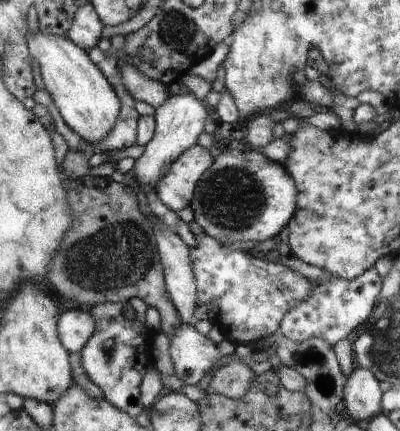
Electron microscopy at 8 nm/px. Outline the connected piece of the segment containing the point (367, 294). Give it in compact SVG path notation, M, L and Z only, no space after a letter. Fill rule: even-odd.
M375 268L356 279L342 279L339 275L332 275L330 279L322 277L322 279L312 280L312 283L316 285L316 291L312 291L308 301L300 303L286 315L280 331L290 341L300 342L318 338L332 347L342 339L350 337L350 333L370 317L382 287L382 279Z

